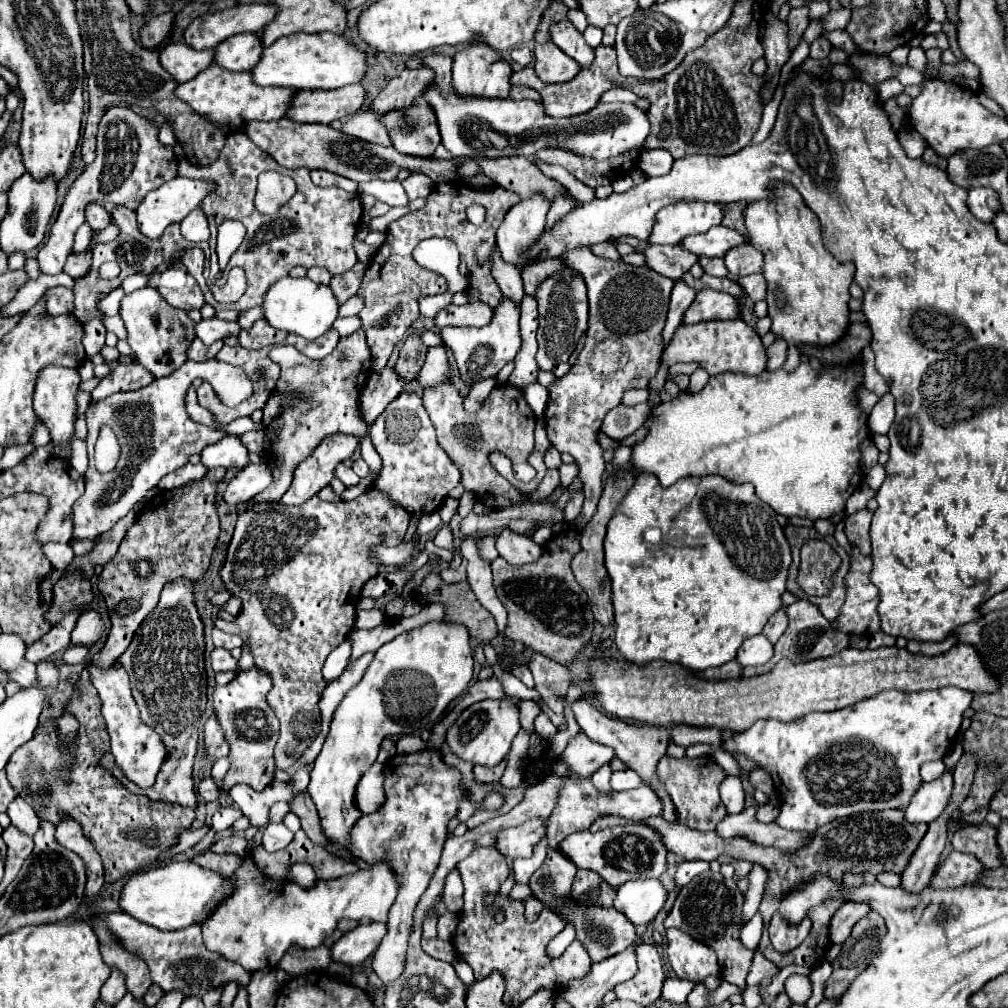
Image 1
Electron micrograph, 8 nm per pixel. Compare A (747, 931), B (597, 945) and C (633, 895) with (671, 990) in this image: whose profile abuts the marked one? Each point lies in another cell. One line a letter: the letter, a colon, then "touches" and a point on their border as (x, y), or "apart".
A: apart
B: apart
C: apart

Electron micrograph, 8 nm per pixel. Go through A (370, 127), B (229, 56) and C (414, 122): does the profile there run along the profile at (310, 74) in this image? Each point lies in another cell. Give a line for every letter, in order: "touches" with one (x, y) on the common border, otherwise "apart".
A: apart
B: touches (258, 60)
C: apart

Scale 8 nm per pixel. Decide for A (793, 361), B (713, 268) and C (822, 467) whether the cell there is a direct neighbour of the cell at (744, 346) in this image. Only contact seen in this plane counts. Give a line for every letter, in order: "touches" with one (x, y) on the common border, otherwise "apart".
A: apart
B: apart
C: touches (739, 372)

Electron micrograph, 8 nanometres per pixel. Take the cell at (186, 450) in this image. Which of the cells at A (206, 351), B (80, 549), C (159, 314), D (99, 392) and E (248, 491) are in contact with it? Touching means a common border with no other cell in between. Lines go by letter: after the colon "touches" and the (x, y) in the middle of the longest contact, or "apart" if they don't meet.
A: touches (201, 359)
B: touches (86, 538)
C: touches (171, 372)
D: touches (123, 392)
E: apart

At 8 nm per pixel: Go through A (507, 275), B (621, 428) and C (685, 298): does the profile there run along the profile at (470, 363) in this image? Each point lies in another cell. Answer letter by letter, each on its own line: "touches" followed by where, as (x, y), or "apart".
A: touches (511, 298)
B: apart
C: apart

